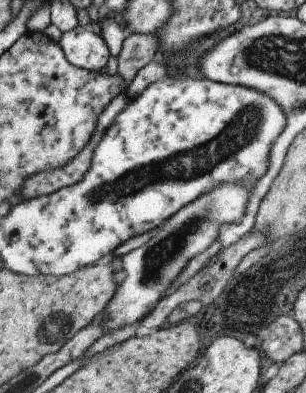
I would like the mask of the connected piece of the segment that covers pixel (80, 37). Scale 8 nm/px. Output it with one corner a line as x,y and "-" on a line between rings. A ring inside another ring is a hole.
76,26
64,32
59,39
60,49
68,63
90,70
102,69
110,53
102,36
88,26

